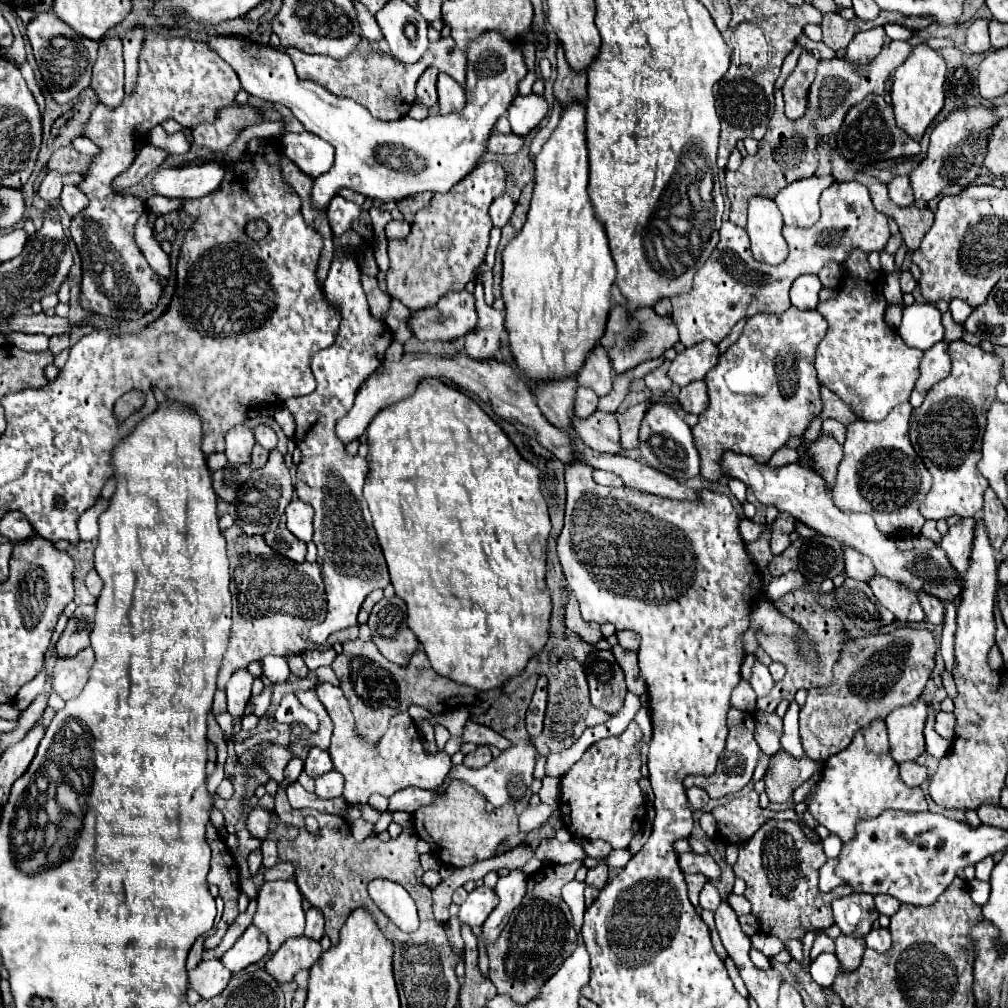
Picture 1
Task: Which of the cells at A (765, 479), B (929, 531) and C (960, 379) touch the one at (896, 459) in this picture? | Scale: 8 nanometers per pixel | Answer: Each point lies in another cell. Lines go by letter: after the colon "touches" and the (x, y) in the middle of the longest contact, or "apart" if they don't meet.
A: touches (864, 513)
B: touches (921, 527)
C: touches (923, 464)

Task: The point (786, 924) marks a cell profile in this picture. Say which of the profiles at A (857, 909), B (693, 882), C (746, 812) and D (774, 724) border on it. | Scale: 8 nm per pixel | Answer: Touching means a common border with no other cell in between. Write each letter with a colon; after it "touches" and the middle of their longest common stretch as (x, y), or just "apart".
A: touches (831, 903)
B: apart
C: touches (763, 823)
D: apart

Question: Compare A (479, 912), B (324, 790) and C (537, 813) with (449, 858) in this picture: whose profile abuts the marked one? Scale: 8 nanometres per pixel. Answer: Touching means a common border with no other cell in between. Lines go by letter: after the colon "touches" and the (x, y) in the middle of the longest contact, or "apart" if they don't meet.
A: apart
B: apart
C: touches (518, 822)

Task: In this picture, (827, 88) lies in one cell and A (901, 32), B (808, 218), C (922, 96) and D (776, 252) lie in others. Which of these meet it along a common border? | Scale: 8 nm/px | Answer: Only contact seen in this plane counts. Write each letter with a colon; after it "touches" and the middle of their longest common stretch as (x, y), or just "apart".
A: touches (899, 39)
B: touches (792, 182)
C: touches (902, 62)
D: touches (747, 205)

